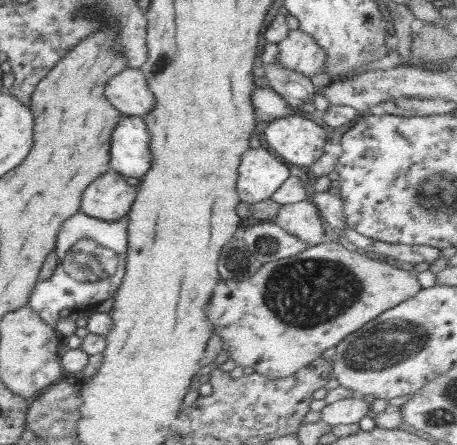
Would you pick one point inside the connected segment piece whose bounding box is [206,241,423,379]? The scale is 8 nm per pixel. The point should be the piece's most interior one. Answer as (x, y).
(291, 311)

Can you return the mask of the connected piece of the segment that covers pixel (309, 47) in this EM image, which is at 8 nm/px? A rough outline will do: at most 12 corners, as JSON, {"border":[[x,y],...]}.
{"border":[[289,30],[277,44],[280,65],[308,78],[326,72],[312,36]]}

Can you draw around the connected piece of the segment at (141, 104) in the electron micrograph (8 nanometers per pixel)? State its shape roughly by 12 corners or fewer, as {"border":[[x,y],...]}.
{"border":[[130,67],[106,83],[116,110],[144,116],[156,103],[143,72]]}

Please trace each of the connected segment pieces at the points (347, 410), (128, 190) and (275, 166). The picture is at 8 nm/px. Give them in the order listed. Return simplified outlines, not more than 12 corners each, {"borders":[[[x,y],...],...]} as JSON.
{"borders":[[[364,396],[326,404],[321,419],[331,426],[358,424],[369,406]],[[106,172],[86,187],[80,212],[112,224],[137,187]],[[250,148],[238,167],[240,201],[257,204],[290,176],[268,148]]]}

